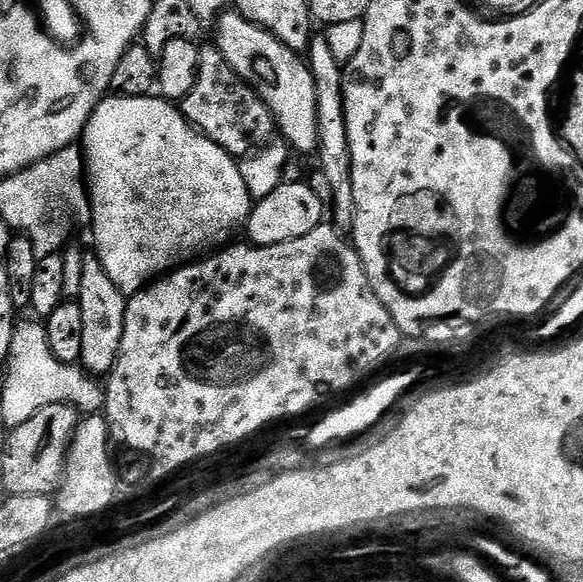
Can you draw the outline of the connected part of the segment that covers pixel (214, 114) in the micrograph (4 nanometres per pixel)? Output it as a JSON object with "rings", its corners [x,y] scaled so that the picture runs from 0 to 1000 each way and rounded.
{"rings":[[[369,79],[345,82],[345,113],[338,122],[328,162],[309,174],[312,199],[362,244],[383,251],[403,271],[419,271],[463,246],[472,227],[468,192],[444,168],[444,162],[383,100]]]}

